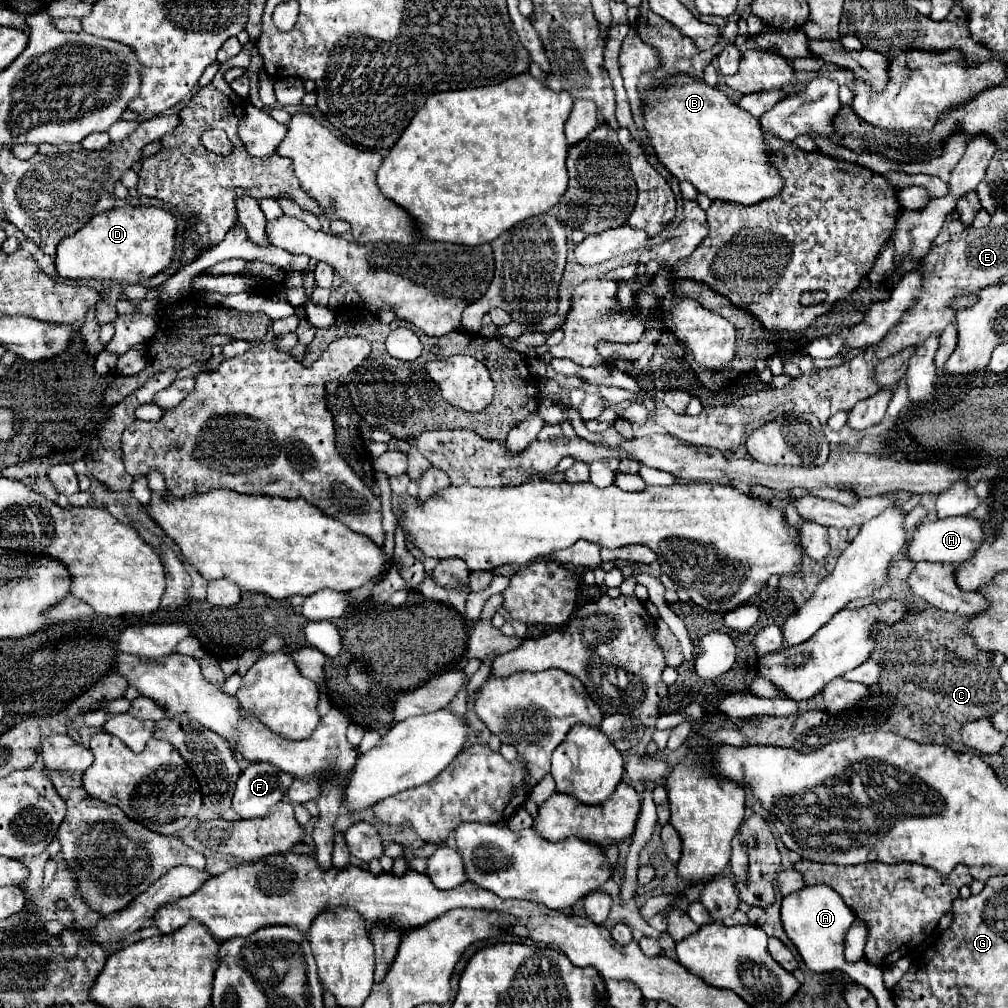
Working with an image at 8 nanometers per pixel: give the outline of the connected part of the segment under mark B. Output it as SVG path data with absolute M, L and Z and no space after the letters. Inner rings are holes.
M675 76L669 78L669 82L663 82L663 86L655 86L655 82L649 84L649 88L641 94L641 112L643 112L643 128L659 162L677 180L691 182L699 192L707 194L711 200L751 206L781 192L783 178L767 162L769 152L763 146L759 120L747 114L745 110L739 110L739 106L727 96L727 92L709 86L705 80Z

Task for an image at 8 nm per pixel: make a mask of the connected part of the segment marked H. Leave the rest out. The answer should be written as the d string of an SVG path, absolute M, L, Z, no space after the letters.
M967 516L943 518L943 520L935 520L935 522L921 522L915 528L915 534L911 536L905 554L911 562L925 560L925 562L957 564L957 562L965 562L967 558L971 558L981 542L983 542L983 522L981 520L973 520Z

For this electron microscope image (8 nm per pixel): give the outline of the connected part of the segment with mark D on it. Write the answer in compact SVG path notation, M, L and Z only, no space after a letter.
M123 206L91 218L83 230L57 246L55 268L63 280L99 280L139 284L169 268L175 256L177 220L171 212L153 206Z

